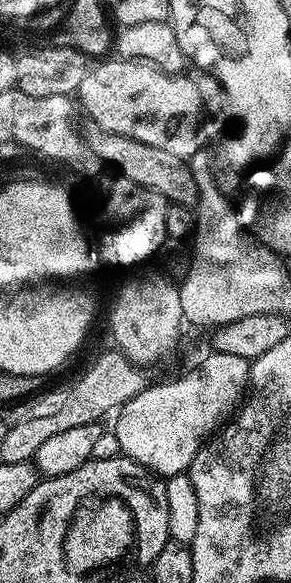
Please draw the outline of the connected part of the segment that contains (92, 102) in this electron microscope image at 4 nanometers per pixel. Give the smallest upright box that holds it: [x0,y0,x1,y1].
[79,58,203,158]

